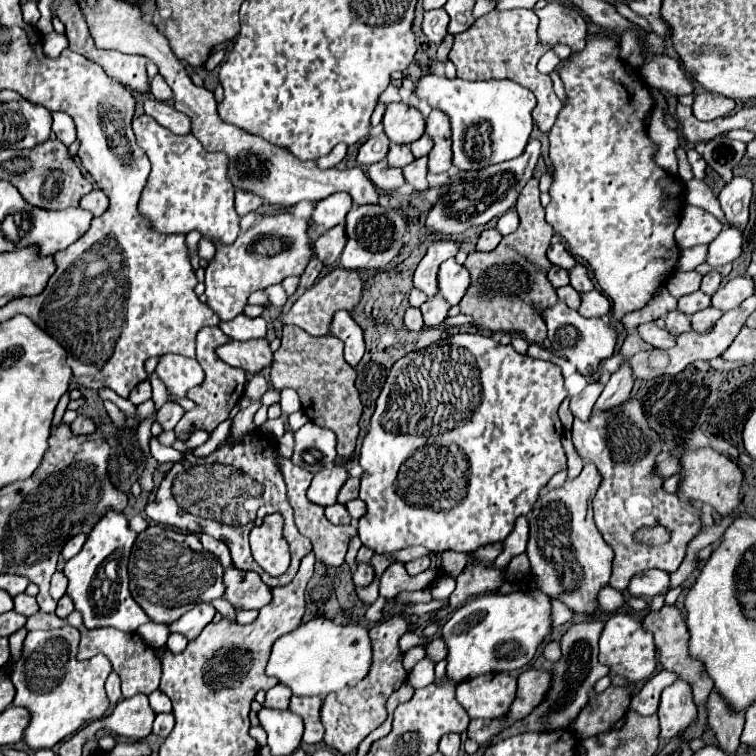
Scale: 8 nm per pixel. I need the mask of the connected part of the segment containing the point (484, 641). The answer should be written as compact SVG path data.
M514 591L506 595L482 593L476 595L476 599L468 599L442 629L448 645L448 677L460 683L484 673L526 667L552 633L550 613L550 597L542 591Z

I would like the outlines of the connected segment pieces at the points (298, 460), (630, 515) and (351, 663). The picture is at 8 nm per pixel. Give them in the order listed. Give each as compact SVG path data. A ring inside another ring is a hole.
M312 421L300 427L294 433L296 447L292 463L310 471L318 473L320 469L334 465L336 459L336 435L330 429L324 429Z
M628 399L626 403L622 403L614 409L594 411L588 421L576 419L574 427L572 427L572 441L574 441L578 455L582 459L590 459L600 469L600 475L604 477L604 481L602 481L602 485L600 485L600 489L594 497L594 521L596 521L596 527L600 529L604 541L616 553L610 585L618 591L624 591L624 589L628 589L630 579L640 575L646 569L662 569L666 573L674 573L680 567L682 559L686 557L688 543L704 527L702 525L702 511L698 507L694 507L690 501L680 499L678 495L664 491L664 477L660 477L656 473L656 457L662 453L662 439L654 429L650 429L646 415L642 411L642 403L638 399ZM654 525L662 525L662 527L668 529L668 533L670 533L668 543L664 543L664 545L642 545L634 539L634 535L640 527L654 527Z
M316 617L292 633L282 635L274 647L266 667L266 673L278 677L280 683L288 685L294 695L310 697L354 687L362 681L372 665L372 641L368 627L362 625L336 625L326 617Z

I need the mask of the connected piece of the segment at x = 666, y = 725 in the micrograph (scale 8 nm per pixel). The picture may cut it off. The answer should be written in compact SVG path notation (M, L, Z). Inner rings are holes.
M686 681L672 683L662 691L658 717L662 739L672 739L696 719L696 703L692 699L692 689Z

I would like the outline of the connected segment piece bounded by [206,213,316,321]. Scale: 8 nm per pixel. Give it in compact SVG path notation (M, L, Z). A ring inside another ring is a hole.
M278 213L260 217L248 231L240 233L234 243L216 245L216 255L206 267L208 307L224 321L234 319L242 313L250 293L282 283L290 275L302 275L308 261L316 255L310 241L308 219L300 219L292 213ZM262 247L280 247L280 253L266 255Z

